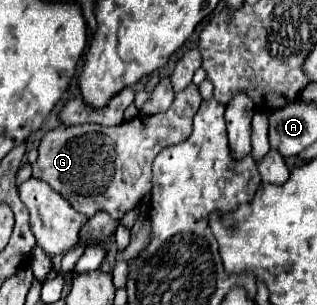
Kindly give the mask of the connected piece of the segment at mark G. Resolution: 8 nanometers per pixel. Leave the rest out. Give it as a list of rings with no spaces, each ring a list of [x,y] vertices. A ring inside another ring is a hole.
[[[196,84],[186,86],[176,94],[172,106],[154,116],[136,118],[122,122],[118,126],[98,126],[98,124],[80,124],[80,126],[58,126],[44,134],[38,146],[38,162],[32,166],[34,178],[46,182],[56,190],[76,212],[94,216],[100,210],[106,210],[114,220],[120,220],[128,210],[132,210],[146,194],[150,194],[152,162],[160,150],[172,144],[180,144],[190,136],[192,118],[200,108],[200,92]],[[130,158],[136,160],[138,172],[130,170],[126,164]]]

